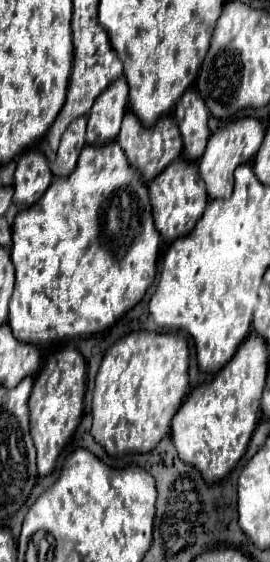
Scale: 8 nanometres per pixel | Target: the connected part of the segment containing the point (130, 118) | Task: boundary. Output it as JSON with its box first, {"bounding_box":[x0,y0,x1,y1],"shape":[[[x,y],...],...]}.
{"bounding_box":[118,112,182,182],"shape":[[[126,112],[122,120],[122,130],[118,134],[118,144],[120,148],[124,148],[128,162],[142,172],[146,182],[156,178],[156,174],[160,174],[172,160],[182,154],[182,134],[172,116],[162,116],[154,126],[144,126],[134,112]]]}

